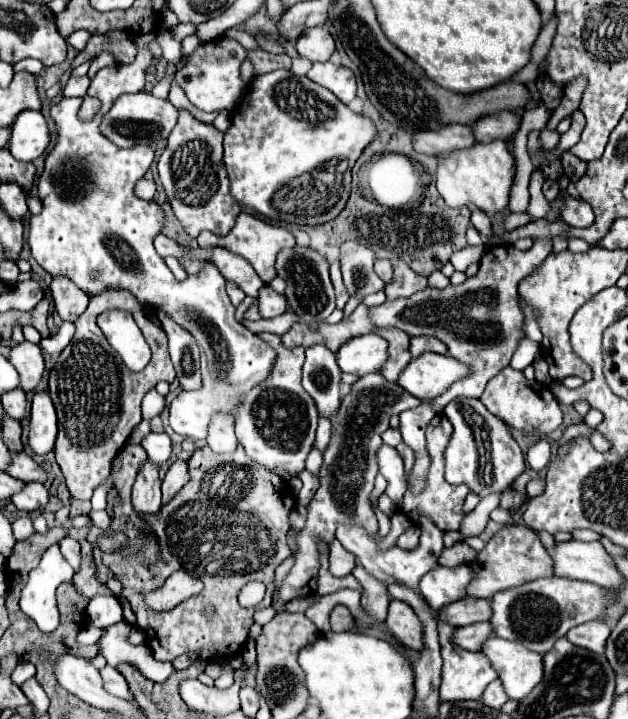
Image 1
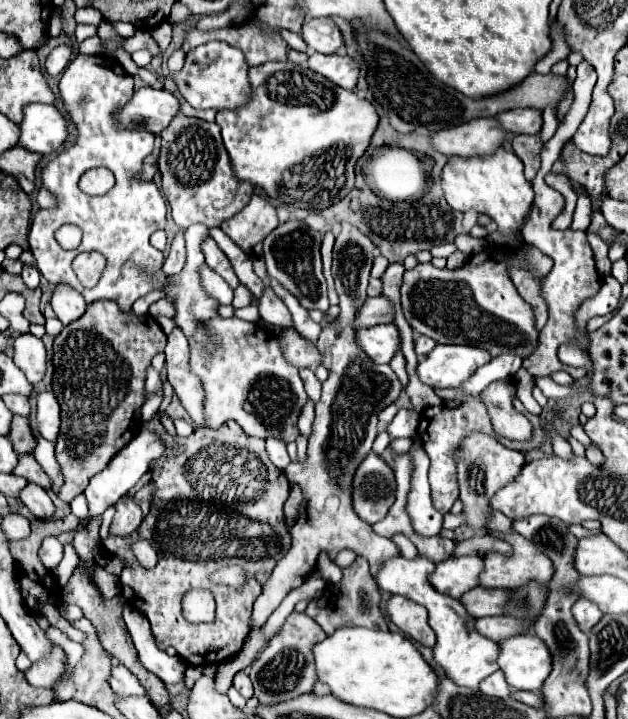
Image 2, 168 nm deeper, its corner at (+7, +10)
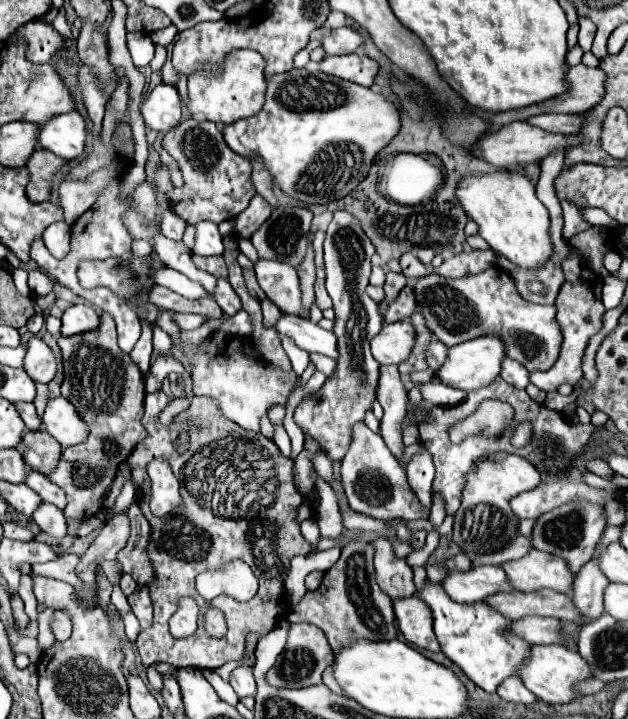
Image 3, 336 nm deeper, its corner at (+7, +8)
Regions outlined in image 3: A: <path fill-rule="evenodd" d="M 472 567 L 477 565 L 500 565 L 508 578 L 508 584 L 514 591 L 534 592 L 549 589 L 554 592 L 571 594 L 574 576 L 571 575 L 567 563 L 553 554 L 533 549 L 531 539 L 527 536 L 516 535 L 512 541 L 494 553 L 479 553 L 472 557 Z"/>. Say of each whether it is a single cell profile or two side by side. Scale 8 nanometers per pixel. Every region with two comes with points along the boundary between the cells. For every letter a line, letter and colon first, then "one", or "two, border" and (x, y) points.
A: two, border (532, 549), (530, 548), (519, 558), (504, 561), (500, 565)

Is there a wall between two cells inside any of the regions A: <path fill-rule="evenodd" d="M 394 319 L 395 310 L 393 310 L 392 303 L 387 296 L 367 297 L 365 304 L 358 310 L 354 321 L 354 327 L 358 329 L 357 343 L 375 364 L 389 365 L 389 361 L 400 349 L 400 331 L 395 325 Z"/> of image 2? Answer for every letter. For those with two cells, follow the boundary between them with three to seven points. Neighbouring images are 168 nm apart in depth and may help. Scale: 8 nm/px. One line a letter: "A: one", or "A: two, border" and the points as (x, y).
A: two, border (393, 323), (387, 322), (357, 328)

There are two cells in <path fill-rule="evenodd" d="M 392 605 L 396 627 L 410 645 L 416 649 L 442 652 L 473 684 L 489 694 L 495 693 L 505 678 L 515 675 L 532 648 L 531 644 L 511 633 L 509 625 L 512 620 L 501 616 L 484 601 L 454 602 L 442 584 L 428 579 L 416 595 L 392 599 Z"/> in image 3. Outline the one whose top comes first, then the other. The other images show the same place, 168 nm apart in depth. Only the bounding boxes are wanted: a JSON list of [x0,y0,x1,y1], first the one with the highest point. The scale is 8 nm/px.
[[416,579,532,693],[392,595,440,652]]

